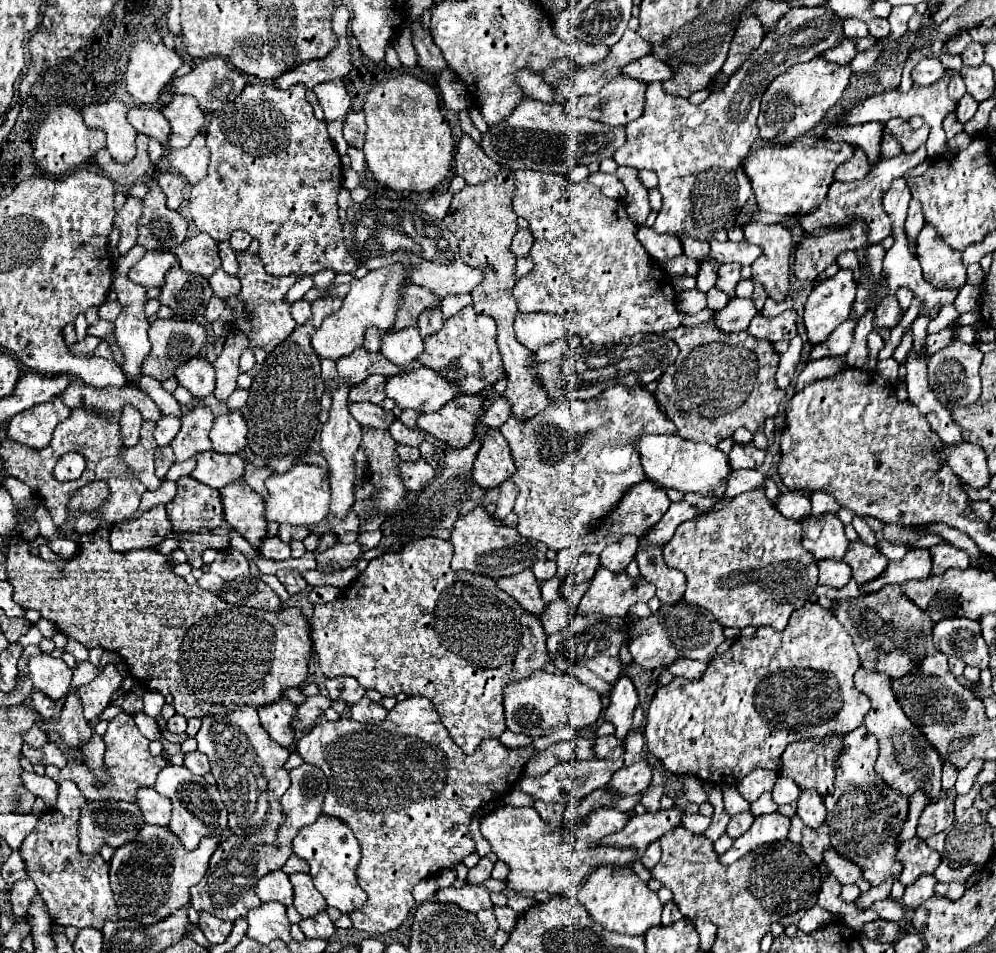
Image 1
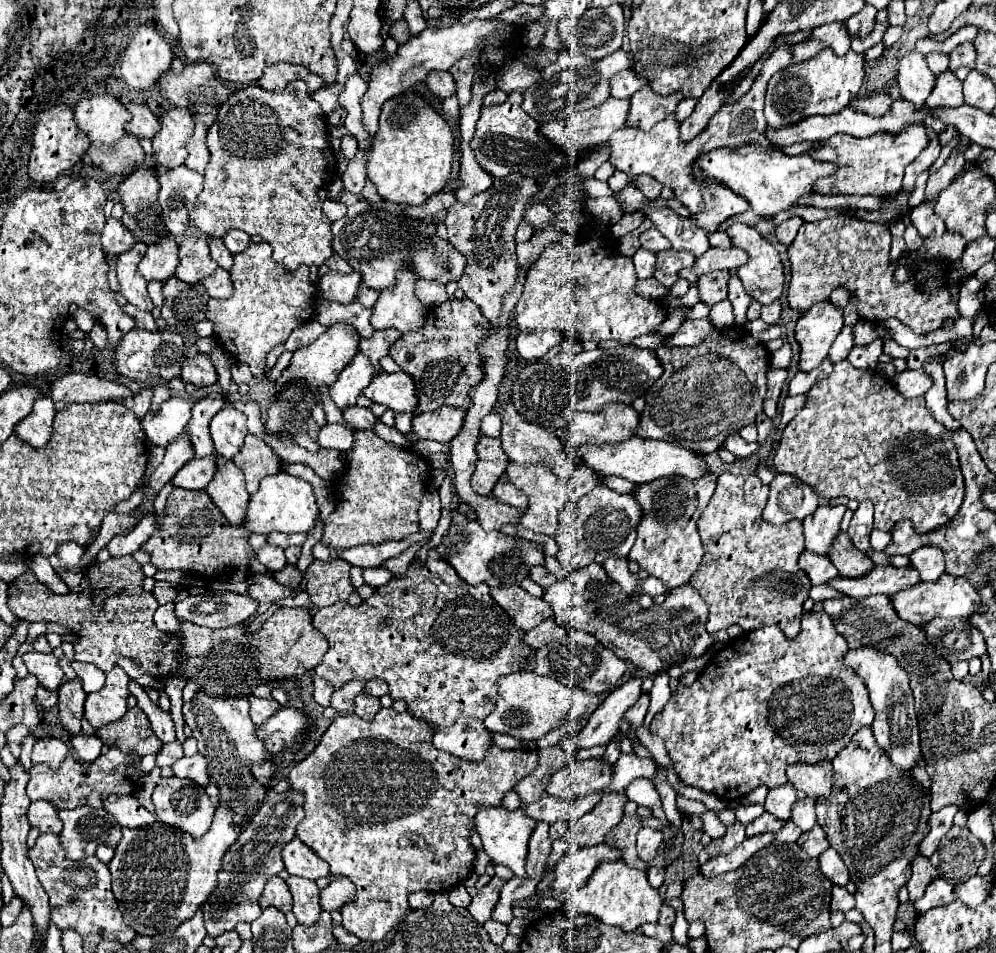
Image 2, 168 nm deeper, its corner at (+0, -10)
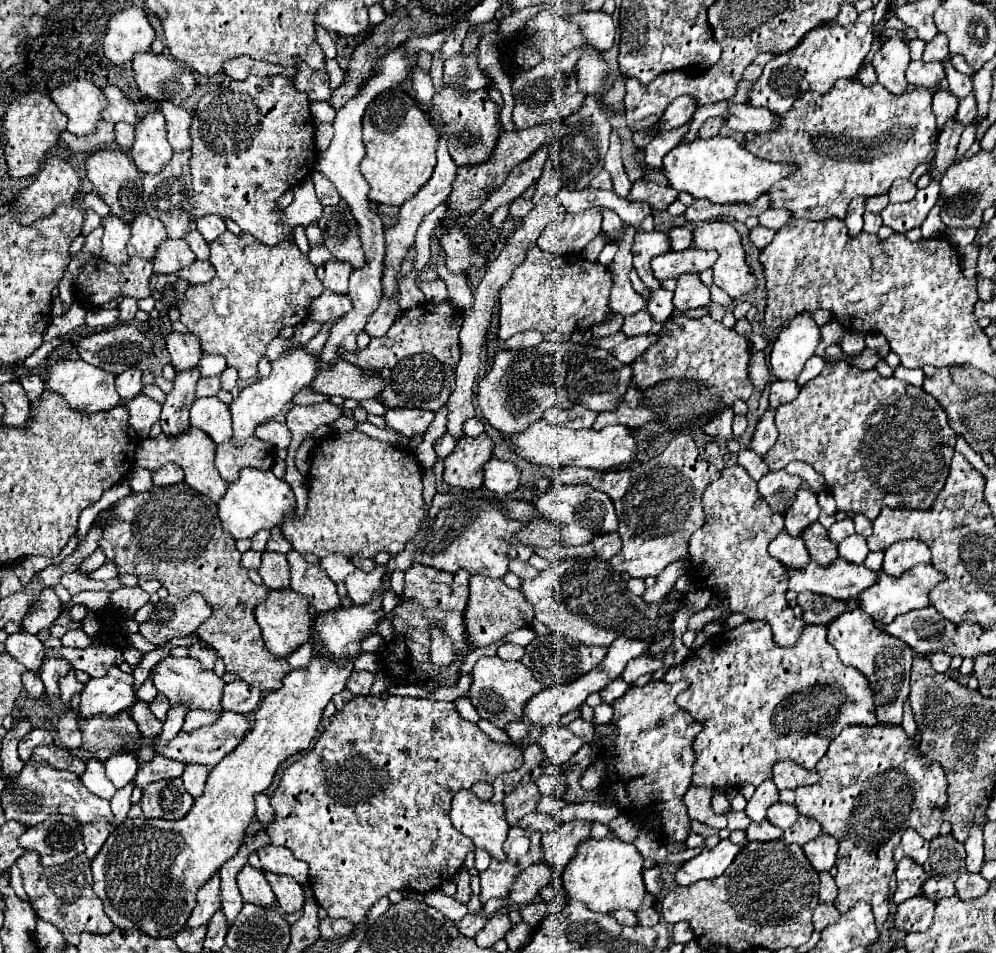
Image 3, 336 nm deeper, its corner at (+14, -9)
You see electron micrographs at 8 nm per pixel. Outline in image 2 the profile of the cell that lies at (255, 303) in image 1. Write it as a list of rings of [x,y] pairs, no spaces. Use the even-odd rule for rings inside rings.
[[[250,243],[244,253],[238,253],[234,257],[234,267],[230,271],[232,283],[234,283],[234,295],[230,299],[210,299],[208,301],[208,319],[214,321],[214,335],[216,339],[234,355],[236,361],[248,363],[254,377],[264,373],[266,355],[276,347],[286,343],[288,335],[294,327],[302,325],[310,313],[314,311],[314,283],[310,281],[308,267],[300,267],[294,273],[288,273],[280,263],[272,261],[272,247],[268,243]]]

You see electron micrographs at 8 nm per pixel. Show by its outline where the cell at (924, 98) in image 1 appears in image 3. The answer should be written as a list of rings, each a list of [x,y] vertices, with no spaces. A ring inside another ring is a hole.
[[[748,102],[730,106],[722,114],[722,120],[726,122],[726,126],[730,130],[736,130],[736,132],[742,132],[742,134],[746,134],[746,132],[760,134],[760,132],[774,130],[778,126],[778,118],[770,110],[754,108]]]

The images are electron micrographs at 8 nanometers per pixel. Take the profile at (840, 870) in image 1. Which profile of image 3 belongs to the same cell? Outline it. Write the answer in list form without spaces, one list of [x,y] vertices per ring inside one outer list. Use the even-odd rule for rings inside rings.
[[[820,834],[818,838],[810,840],[804,848],[804,854],[806,858],[810,860],[810,864],[818,870],[818,872],[824,872],[824,870],[830,870],[834,866],[834,860],[836,860],[836,850],[838,850],[838,842],[834,836],[830,834]]]

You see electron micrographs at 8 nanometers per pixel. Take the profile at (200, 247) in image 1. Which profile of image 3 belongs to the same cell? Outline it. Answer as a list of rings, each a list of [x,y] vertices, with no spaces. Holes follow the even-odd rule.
[[[166,240],[158,246],[158,254],[154,256],[154,272],[158,274],[174,274],[180,268],[192,264],[194,252],[186,244],[186,240]]]

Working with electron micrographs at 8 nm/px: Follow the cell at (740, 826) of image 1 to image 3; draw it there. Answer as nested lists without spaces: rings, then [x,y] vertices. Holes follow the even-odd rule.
[[[762,820],[758,824],[750,824],[748,828],[748,840],[760,840],[760,842],[770,842],[770,840],[778,840],[782,838],[782,830],[772,826],[768,820]]]

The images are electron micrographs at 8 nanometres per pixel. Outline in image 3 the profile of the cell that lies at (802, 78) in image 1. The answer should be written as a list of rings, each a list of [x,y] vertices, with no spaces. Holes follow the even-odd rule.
[[[864,10],[858,14],[856,22],[846,28],[838,24],[822,24],[810,30],[794,50],[780,54],[766,64],[762,76],[754,82],[752,90],[748,92],[748,102],[756,108],[768,108],[770,112],[780,116],[792,108],[794,100],[802,92],[826,92],[838,78],[852,78],[862,66],[874,40],[872,18],[874,12]]]

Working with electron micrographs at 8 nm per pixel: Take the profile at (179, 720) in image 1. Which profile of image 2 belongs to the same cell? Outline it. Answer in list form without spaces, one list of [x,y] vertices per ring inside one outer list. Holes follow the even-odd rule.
[[[130,679],[130,683],[128,683],[128,691],[138,699],[138,707],[142,707],[144,713],[148,715],[156,737],[158,737],[162,743],[172,743],[172,741],[176,741],[176,731],[174,731],[174,721],[172,721],[172,717],[170,717],[168,713],[162,713],[160,707],[156,707],[156,705],[150,701],[150,697],[146,695],[146,691],[144,691],[134,679]]]

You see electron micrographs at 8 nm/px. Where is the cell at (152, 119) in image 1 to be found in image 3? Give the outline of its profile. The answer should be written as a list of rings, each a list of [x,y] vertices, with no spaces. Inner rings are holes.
[[[106,86],[102,88],[102,92],[106,94],[108,106],[106,110],[102,110],[102,118],[116,124],[116,122],[128,122],[128,124],[136,124],[138,116],[134,110],[134,104],[122,94],[120,88],[116,86]]]

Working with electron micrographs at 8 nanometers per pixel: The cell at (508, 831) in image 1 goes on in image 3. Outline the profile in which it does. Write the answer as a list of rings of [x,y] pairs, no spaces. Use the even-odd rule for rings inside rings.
[[[460,790],[452,800],[450,820],[464,836],[472,838],[476,848],[488,850],[496,860],[506,856],[502,844],[510,826],[504,818],[502,804],[482,802],[472,790]]]

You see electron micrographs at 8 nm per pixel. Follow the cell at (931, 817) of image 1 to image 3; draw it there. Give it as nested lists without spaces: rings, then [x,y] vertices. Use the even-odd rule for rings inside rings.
[[[908,830],[908,834],[902,836],[902,842],[894,850],[894,862],[897,864],[904,856],[910,856],[918,864],[924,864],[928,858],[928,844],[930,844],[928,840],[924,840],[922,836],[916,836],[916,832],[910,834],[910,830]]]

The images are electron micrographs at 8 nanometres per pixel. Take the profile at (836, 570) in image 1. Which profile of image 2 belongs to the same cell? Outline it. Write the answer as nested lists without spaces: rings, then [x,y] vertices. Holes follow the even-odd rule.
[[[804,551],[798,559],[798,565],[802,567],[802,571],[808,573],[808,577],[814,585],[828,585],[828,581],[840,577],[840,573],[832,565],[832,561],[824,555],[812,555],[812,553]]]

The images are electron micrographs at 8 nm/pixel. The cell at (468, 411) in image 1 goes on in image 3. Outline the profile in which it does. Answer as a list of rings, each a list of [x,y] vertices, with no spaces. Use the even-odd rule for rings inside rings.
[[[388,408],[384,414],[388,428],[410,438],[424,434],[432,418],[434,418],[434,412],[418,410],[418,408]]]

